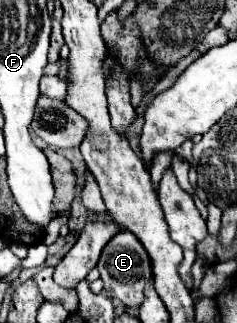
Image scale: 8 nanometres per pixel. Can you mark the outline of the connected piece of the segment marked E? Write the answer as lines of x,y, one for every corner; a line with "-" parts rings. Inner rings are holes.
126,229
118,231
108,245
104,247
100,261
98,261
98,271
100,271
100,279
104,283
104,289
108,291
110,297
120,299
126,307
140,307
142,297
144,297
144,283
152,281
152,269
150,269
150,259
148,253
144,251
144,247
140,245
140,241

